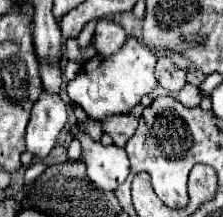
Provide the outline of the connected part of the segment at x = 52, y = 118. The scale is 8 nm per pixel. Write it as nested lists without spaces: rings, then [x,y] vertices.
[[[42,93],[32,107],[32,115],[26,129],[26,147],[36,159],[46,159],[56,145],[56,137],[66,123],[66,103],[60,95]]]

